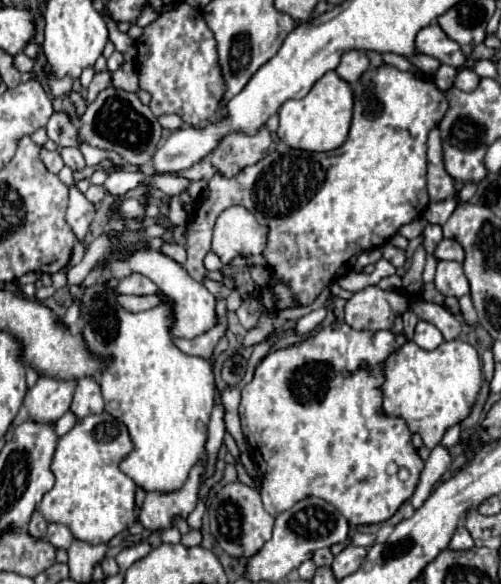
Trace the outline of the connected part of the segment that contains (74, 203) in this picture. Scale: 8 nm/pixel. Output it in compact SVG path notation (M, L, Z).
M70 187L72 197L68 203L68 213L66 213L66 223L74 231L76 239L82 241L90 229L90 223L94 219L94 205L78 191L78 187Z

